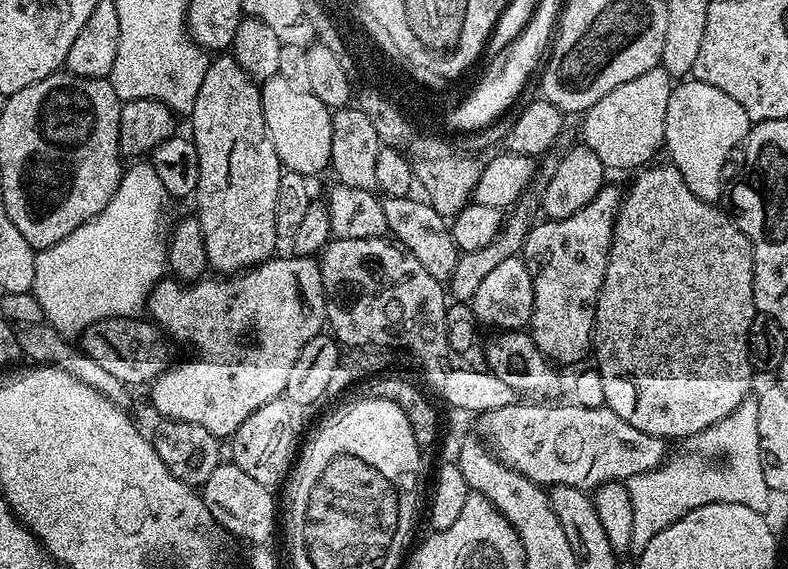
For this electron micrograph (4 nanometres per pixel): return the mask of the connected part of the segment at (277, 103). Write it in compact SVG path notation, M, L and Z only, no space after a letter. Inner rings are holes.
M279 74L260 84L262 114L266 118L266 130L281 165L289 172L297 172L315 178L332 162L330 142L332 141L332 112L312 92L297 90Z

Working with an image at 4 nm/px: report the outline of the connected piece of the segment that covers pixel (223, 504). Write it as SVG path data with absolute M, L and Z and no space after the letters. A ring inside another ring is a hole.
M220 464L206 478L202 486L202 495L206 502L206 510L217 522L224 527L224 531L236 536L240 540L249 540L252 546L264 546L269 542L272 531L276 528L276 504L272 501L273 493L262 482L254 482L246 470L237 464Z

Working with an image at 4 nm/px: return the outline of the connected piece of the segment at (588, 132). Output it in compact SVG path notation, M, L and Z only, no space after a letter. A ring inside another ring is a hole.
M661 67L646 70L646 74L638 74L638 78L622 82L622 86L614 86L610 94L598 98L598 102L594 102L594 106L590 106L588 111L583 113L582 143L594 150L598 158L602 158L605 169L643 169L653 159L651 156L664 148L666 106L670 106L673 87L673 77Z

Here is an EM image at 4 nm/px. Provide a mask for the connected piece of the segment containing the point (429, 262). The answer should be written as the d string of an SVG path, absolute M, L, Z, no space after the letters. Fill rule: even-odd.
M415 195L383 197L388 232L400 247L414 254L414 258L418 258L418 262L422 262L422 266L426 266L428 273L436 280L451 281L461 253L452 237L449 221L441 215L441 209L435 203L427 204L424 200L416 199Z

